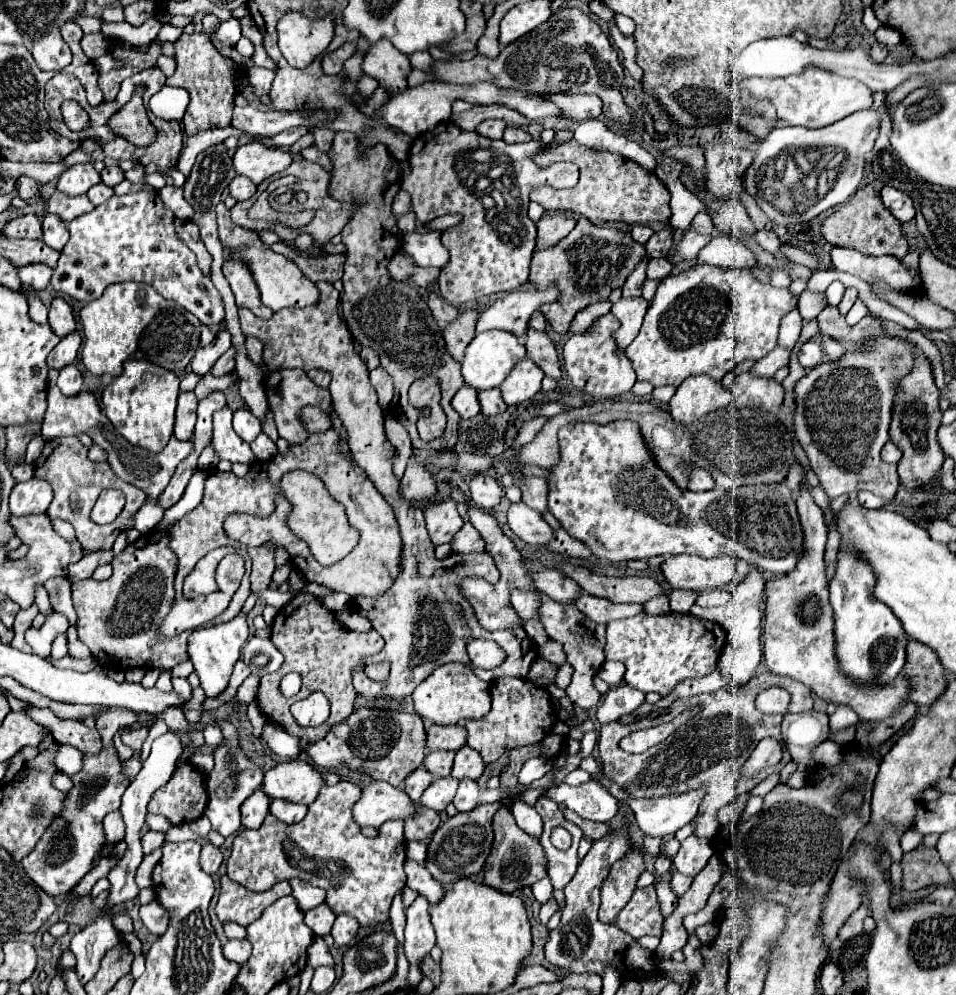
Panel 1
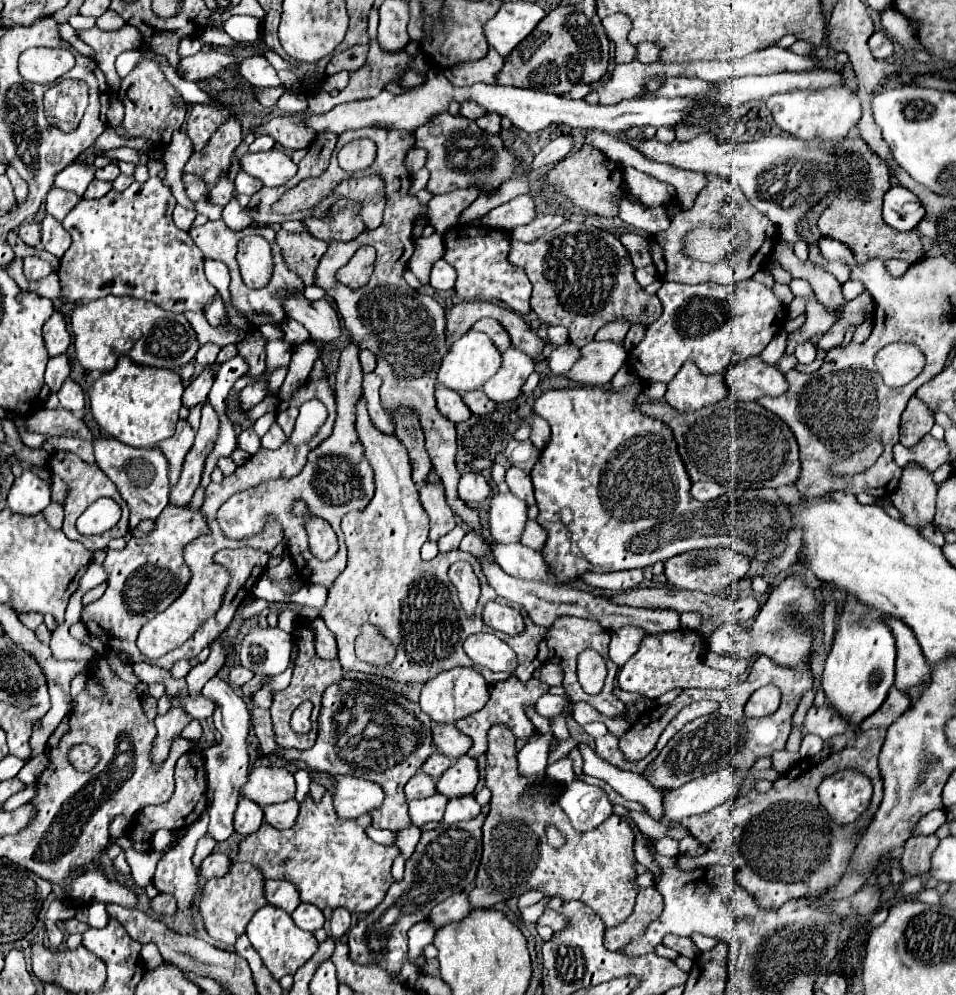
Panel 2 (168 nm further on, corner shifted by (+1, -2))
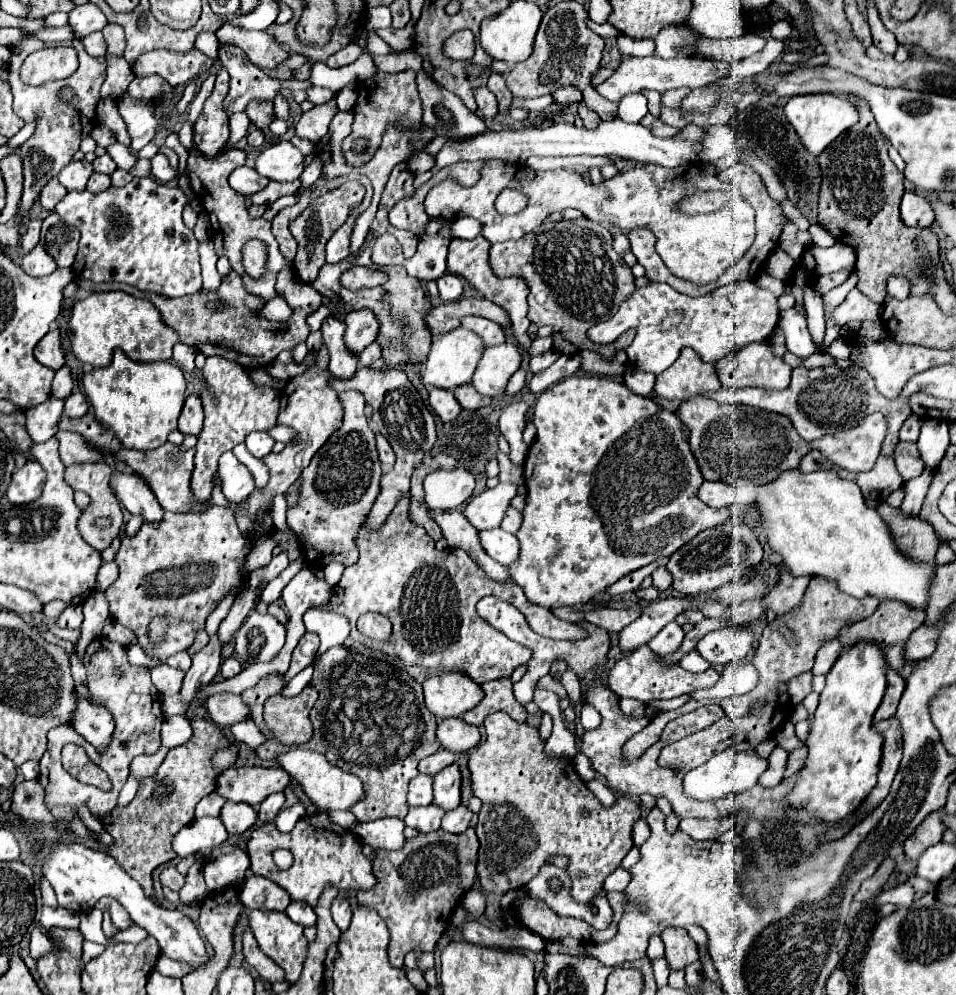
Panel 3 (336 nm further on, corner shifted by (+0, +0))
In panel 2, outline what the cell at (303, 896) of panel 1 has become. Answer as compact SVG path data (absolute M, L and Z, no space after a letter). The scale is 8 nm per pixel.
M264 880L264 896L266 902L286 910L288 914L292 914L298 908L298 890L294 890L294 886L290 886L290 882L278 882L278 880Z

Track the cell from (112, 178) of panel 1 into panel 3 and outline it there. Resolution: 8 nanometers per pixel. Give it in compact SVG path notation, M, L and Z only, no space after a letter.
M103 154L103 156L95 158L93 168L95 168L95 172L101 172L101 174L113 174L115 168L117 168L117 164L113 162L113 158L109 154Z

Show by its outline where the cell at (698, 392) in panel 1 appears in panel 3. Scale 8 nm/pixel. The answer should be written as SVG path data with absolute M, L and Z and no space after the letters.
M683 348L679 360L661 372L655 382L655 394L667 400L687 400L697 394L717 392L719 388L715 366L701 362L693 348Z

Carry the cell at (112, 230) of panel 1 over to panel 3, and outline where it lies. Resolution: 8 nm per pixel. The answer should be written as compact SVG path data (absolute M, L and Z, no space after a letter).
M133 178L127 186L115 188L111 186L105 192L93 194L89 190L69 192L57 206L55 212L61 216L65 224L79 228L81 240L75 256L75 264L71 270L75 276L85 280L105 280L105 282L125 282L139 290L155 292L167 298L181 298L201 290L201 264L197 252L197 238L193 230L185 228L181 220L181 212L187 204L187 196L181 188L169 188L159 184L153 178Z

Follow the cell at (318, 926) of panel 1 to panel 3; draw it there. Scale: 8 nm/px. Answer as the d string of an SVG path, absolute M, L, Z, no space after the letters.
M291 902L289 908L285 910L285 914L301 924L301 926L315 926L317 924L317 916L315 916L315 910L309 906L309 904L299 904L299 902Z

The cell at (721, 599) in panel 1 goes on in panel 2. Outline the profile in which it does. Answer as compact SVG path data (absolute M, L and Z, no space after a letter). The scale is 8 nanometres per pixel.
M685 612L680 615L680 627L685 629L697 629L702 620L702 615L698 612Z

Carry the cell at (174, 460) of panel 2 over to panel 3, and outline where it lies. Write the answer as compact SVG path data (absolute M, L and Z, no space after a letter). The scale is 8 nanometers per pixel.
M165 442L161 448L155 450L119 450L117 452L119 460L123 460L133 472L139 472L149 486L153 488L159 504L163 506L163 510L171 510L171 512L187 512L189 508L201 508L199 500L193 498L191 488L189 488L189 480L191 480L191 472L193 472L193 456L195 456L195 448L183 450L177 444Z

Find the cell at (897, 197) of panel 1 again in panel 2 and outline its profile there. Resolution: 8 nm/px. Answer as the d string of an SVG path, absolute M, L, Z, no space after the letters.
M894 186L888 190L884 198L884 222L900 232L914 230L918 222L924 218L926 210L922 208L916 194L908 188Z

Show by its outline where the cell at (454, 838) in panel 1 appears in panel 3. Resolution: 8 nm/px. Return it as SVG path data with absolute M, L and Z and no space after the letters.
M439 828L437 832L411 838L401 850L377 850L379 856L373 860L377 886L367 892L357 892L357 898L363 908L375 908L387 924L391 934L387 956L395 968L403 968L403 958L411 950L435 950L437 940L449 926L453 908L471 888L469 880L475 880L477 850L477 836L469 828L459 836Z

